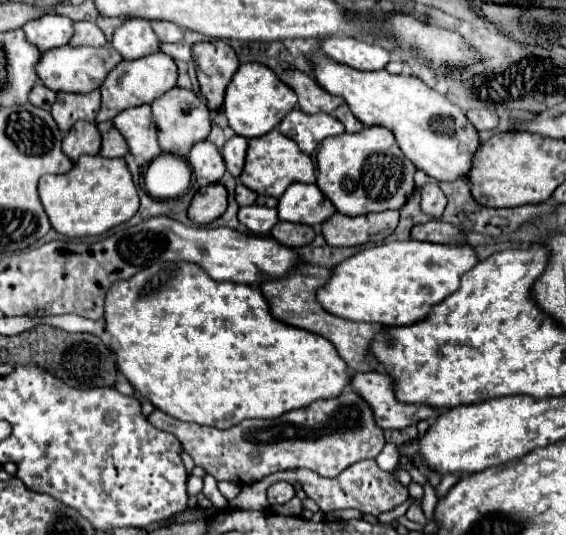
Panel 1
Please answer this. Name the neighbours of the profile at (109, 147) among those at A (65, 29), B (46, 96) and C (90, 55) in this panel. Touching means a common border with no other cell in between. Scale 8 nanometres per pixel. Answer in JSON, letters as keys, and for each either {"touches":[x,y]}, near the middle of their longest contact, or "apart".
{"A":"apart","B":"apart","C":"apart"}

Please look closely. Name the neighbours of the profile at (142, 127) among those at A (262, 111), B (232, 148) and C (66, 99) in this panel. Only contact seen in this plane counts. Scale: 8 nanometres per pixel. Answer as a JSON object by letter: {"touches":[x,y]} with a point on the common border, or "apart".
{"A":"apart","B":"apart","C":"apart"}

